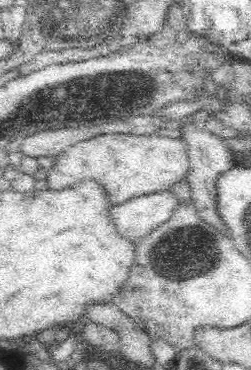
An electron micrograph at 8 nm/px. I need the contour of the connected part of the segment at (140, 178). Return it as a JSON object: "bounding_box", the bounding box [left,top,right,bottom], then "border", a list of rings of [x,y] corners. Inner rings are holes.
{"bounding_box":[44,133,189,204],"border":[[[107,133],[63,150],[48,171],[44,186],[66,188],[76,180],[94,179],[112,192],[116,204],[128,202],[132,196],[142,196],[183,182],[189,171],[188,143],[182,138],[156,134]]]}

